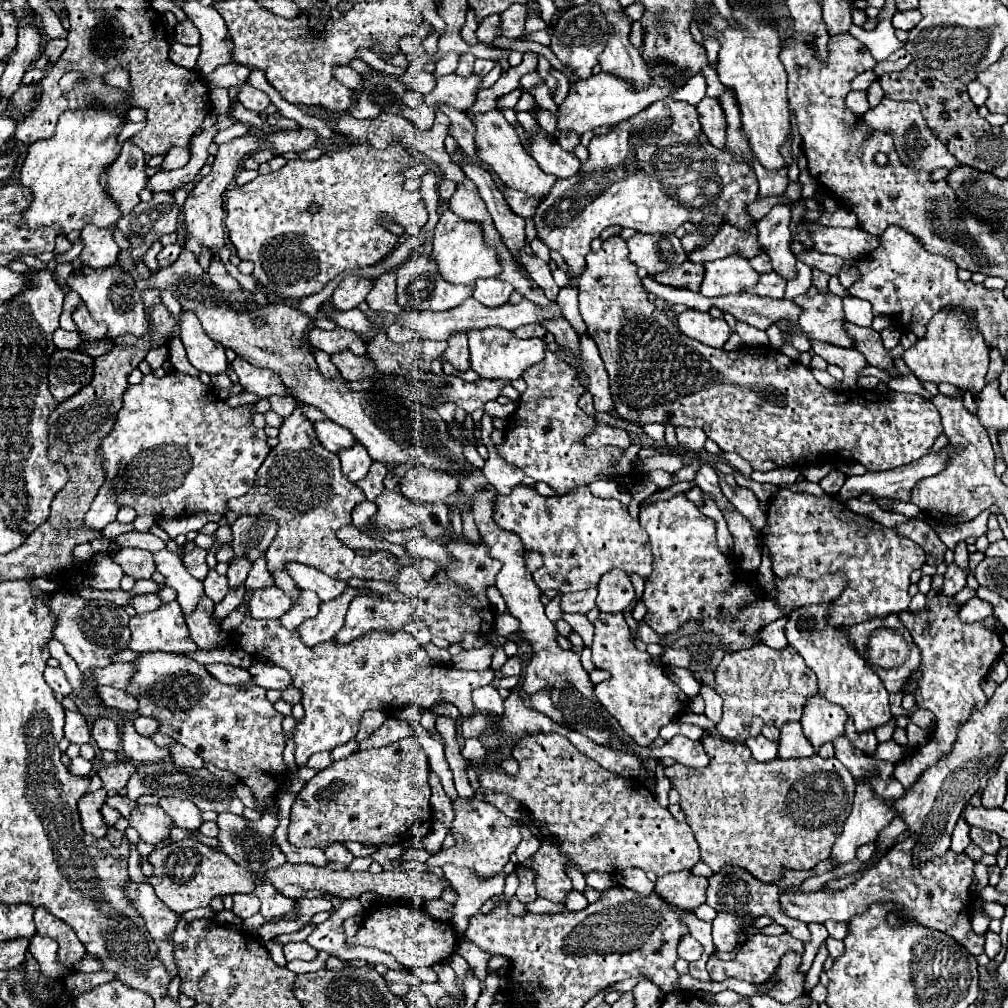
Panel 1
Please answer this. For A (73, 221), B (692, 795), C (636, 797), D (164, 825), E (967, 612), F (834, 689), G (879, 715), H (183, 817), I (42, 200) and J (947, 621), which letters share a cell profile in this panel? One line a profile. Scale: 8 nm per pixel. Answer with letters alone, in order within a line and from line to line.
A I
B
C
D
E
F G
H
J

